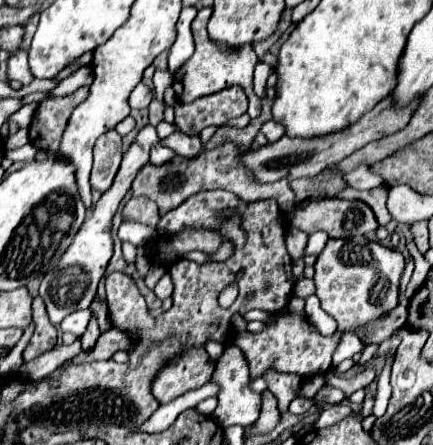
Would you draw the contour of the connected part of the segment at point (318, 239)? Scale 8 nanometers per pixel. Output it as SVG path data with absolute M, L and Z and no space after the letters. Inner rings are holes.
M315 232L315 234L311 234L309 236L309 242L307 242L307 248L305 248L305 254L319 254L321 250L323 250L323 246L325 246L325 242L327 242L329 238L327 238L327 234L323 234L323 232Z

